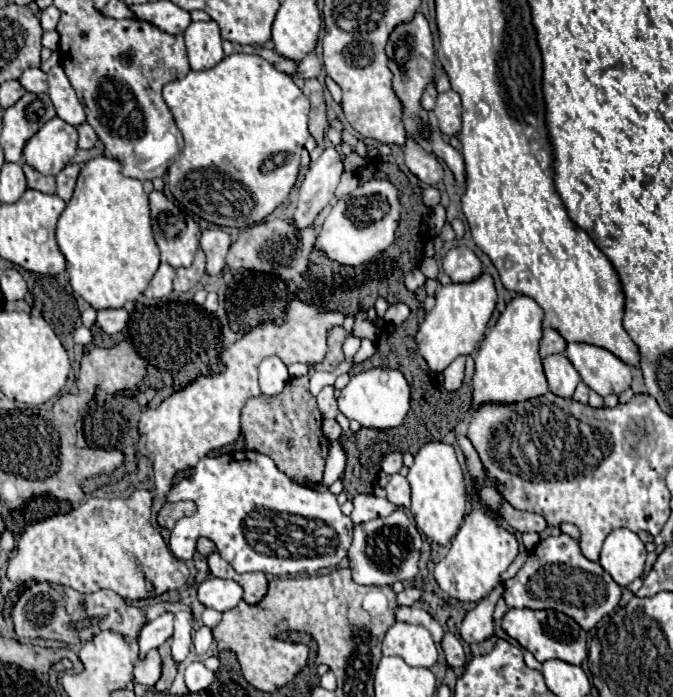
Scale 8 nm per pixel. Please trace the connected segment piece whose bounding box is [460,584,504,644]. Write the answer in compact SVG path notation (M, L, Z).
M499 584L484 600L480 600L472 610L466 612L466 618L464 618L462 628L460 628L460 636L468 644L482 642L494 634L492 614L494 614L496 602L500 600L503 591L503 585Z

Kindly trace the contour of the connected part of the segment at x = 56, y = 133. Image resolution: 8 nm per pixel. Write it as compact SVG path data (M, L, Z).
M58 116L48 120L24 146L22 158L40 174L56 176L78 150L78 132Z

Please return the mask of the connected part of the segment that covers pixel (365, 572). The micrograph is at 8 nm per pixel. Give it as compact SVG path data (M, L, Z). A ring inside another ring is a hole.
M396 508L390 516L354 526L352 546L348 550L354 582L366 586L386 586L386 584L394 584L396 580L416 578L420 546L422 546L422 536L416 530L414 520L400 508Z

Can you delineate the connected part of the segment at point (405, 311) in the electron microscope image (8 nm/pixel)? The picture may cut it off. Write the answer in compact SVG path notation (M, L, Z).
M398 302L398 304L394 304L394 306L390 306L390 308L386 310L384 320L386 320L386 322L392 322L392 324L402 324L402 322L408 318L408 314L410 314L410 308L408 308L406 304Z

